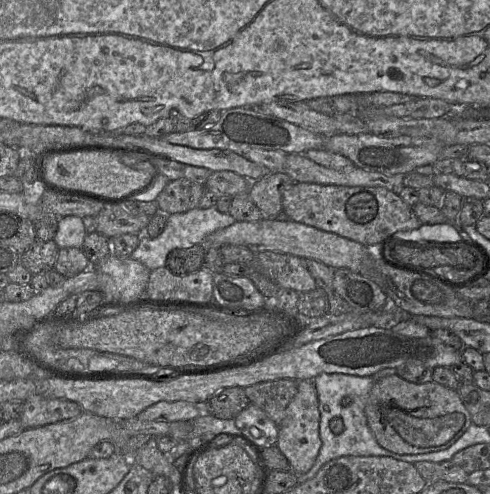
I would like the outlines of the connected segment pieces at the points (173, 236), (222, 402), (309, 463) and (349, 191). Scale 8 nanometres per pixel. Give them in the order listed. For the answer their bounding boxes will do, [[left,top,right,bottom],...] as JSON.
[[130,206,236,270],[204,387,250,419],[276,380,321,475],[282,183,421,250]]

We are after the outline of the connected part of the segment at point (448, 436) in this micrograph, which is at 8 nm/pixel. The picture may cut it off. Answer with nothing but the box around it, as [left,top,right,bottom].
[365,375,472,455]

